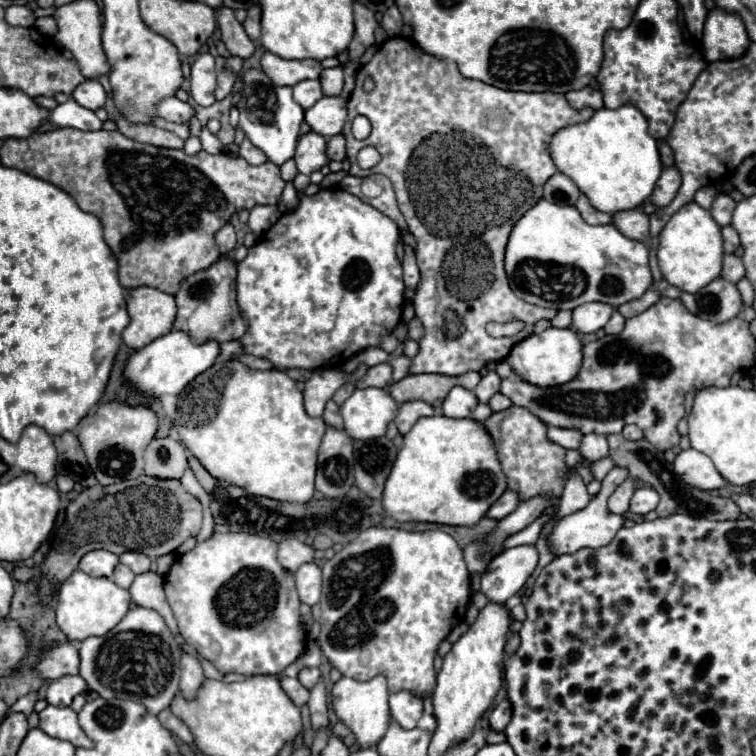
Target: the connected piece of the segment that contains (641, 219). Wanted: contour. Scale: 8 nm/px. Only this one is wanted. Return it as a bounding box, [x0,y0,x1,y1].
[613,208,649,240]

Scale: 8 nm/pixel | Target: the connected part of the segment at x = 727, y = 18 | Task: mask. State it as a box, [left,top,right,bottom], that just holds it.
[701,8,751,62]

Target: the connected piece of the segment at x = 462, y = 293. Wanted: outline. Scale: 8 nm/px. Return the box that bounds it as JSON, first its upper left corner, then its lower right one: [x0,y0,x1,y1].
[343,36,593,376]

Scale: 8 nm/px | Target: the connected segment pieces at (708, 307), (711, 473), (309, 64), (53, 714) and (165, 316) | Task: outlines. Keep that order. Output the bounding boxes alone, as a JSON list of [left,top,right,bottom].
[[679,278,741,324],[673,448,725,490],[261,52,323,86],[39,706,93,748],[123,286,177,350]]

